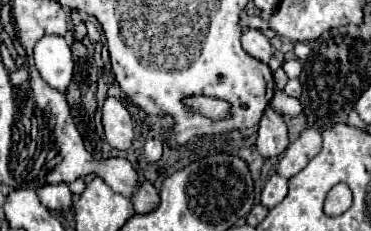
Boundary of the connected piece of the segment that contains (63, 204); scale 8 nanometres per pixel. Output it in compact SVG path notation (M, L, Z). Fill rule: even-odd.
M65 182L61 184L47 184L37 190L37 196L41 204L53 212L57 210L69 210L71 208L71 190Z

